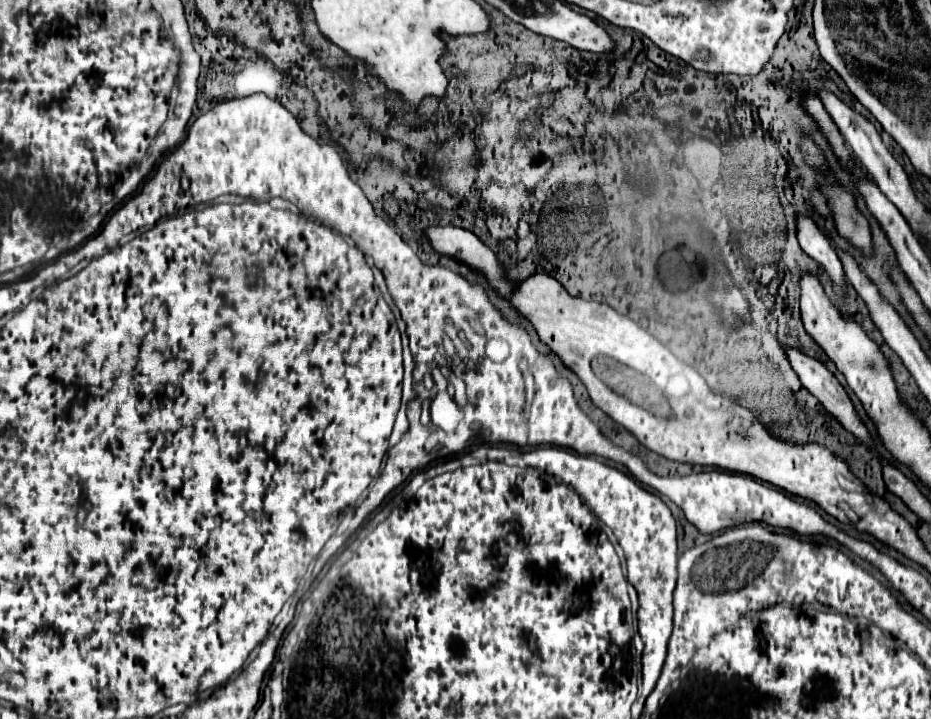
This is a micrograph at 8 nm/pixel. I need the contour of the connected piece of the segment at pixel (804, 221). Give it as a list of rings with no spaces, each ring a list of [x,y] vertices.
[[[796,215],[796,237],[798,237],[802,251],[808,253],[816,263],[820,263],[826,269],[826,273],[830,275],[830,279],[836,287],[836,293],[840,297],[844,297],[846,279],[844,279],[842,263],[840,263],[834,247],[830,245],[828,237],[816,225],[816,221],[810,219],[808,215]]]

